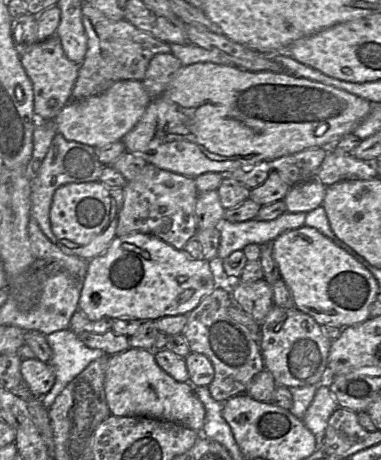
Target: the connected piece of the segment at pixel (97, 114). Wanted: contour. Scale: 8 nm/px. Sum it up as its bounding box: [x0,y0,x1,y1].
[53,80,151,148]

